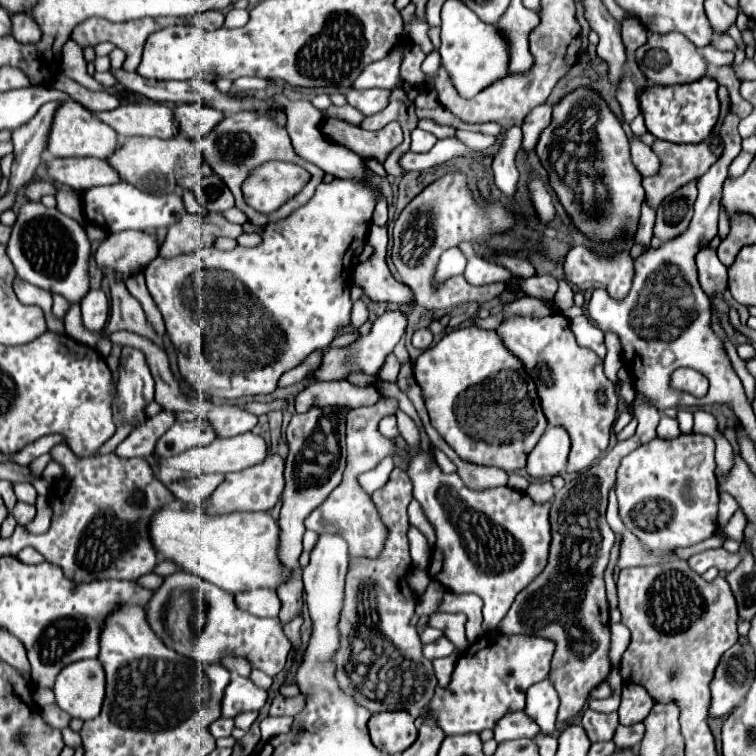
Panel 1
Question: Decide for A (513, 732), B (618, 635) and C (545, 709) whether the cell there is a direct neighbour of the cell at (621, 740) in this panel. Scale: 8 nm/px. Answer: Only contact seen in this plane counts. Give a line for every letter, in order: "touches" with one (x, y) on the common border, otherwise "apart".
A: apart
B: apart
C: apart

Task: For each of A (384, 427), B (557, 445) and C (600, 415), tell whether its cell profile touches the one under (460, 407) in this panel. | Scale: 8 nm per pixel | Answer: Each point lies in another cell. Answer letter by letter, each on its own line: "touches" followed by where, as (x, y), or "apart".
A: apart
B: touches (533, 448)
C: touches (526, 371)

